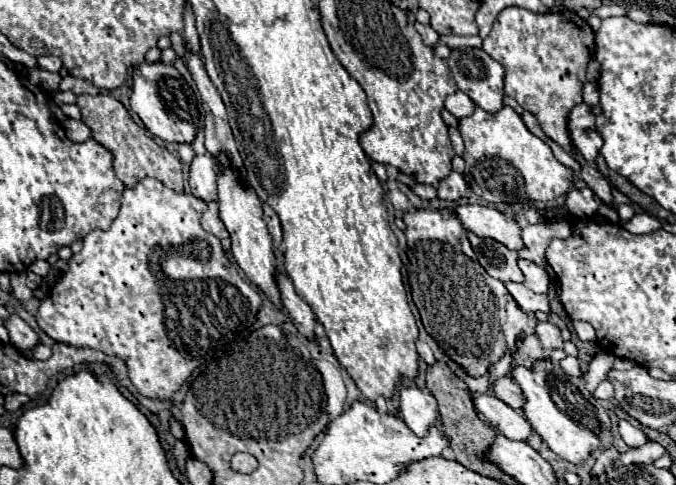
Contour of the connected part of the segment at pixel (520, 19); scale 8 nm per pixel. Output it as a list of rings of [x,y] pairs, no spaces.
[[[509,6],[497,16],[491,34],[483,40],[483,50],[503,64],[505,94],[531,112],[543,132],[581,164],[581,178],[605,206],[613,208],[611,184],[593,164],[577,156],[577,148],[573,148],[573,140],[569,140],[569,126],[565,124],[565,120],[569,120],[569,108],[583,102],[585,70],[595,54],[595,32],[591,26],[569,10],[535,14],[519,6]]]

